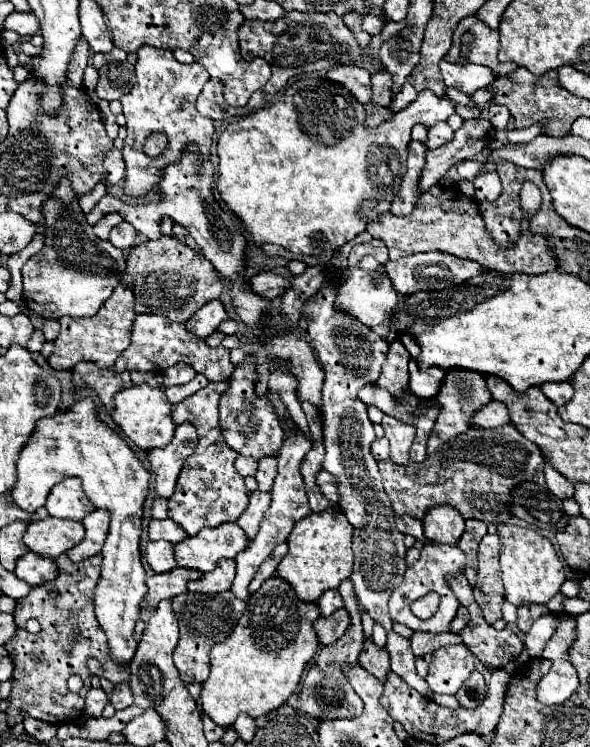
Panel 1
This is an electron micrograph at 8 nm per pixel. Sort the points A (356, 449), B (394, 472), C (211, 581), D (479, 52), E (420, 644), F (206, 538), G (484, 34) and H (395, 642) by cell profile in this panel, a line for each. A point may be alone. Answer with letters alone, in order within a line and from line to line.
A
B
C
D G
E
F
H

